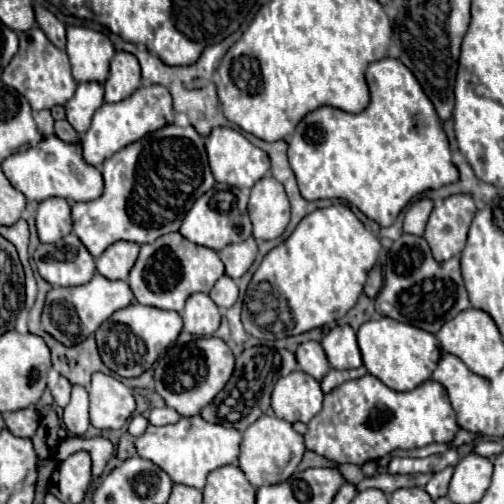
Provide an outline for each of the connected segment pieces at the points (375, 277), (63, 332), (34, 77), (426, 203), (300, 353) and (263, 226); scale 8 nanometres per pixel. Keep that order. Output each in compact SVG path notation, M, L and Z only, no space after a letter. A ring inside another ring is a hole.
M375 267L371 273L369 273L369 277L367 277L367 283L365 283L365 295L367 297L375 297L377 293L379 293L379 289L381 289L381 285L383 285L383 279L381 279L381 271L379 271L379 267Z
M95 273L93 279L79 287L53 287L47 293L43 309L43 329L59 339L63 345L75 345L97 331L97 327L109 319L117 309L133 303L131 289L125 281L109 281L107 277Z
M37 25L19 33L19 51L3 71L3 83L25 95L33 111L65 105L77 87L77 81L71 75L67 53L57 49Z
M419 199L415 201L407 213L405 213L405 221L403 221L403 231L411 233L411 235L423 235L427 219L433 211L433 201L429 199Z
M317 341L301 343L297 349L297 361L299 361L299 369L309 373L311 377L315 377L317 381L321 381L327 375L327 371L331 369L331 365L327 363L327 355L325 355L321 343L317 343Z
M263 177L251 189L249 219L255 239L277 239L289 223L289 201L283 185L273 177Z

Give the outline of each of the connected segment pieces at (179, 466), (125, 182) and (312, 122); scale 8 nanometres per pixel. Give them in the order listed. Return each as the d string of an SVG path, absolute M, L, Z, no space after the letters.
M181 417L177 423L163 427L149 425L149 429L135 439L135 447L141 457L159 465L171 477L173 483L189 485L195 489L205 487L205 477L213 469L237 463L239 443L241 443L239 431L235 431L233 427L207 423L201 417Z
M167 125L143 139L123 147L101 165L105 191L99 199L73 203L73 231L85 243L93 257L99 257L115 241L151 243L157 237L177 231L183 217L199 195L215 183L203 137L195 127Z
M385 57L371 63L367 69L367 83L371 89L371 103L365 111L351 115L335 107L319 107L301 119L289 143L289 163L305 199L343 199L381 227L389 227L413 197L427 189L455 183L459 171L451 161L451 147L431 99L427 99L415 75L411 75L399 59Z

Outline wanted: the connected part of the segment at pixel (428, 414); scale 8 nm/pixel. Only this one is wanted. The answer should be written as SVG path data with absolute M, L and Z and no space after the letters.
M373 375L345 381L325 395L323 409L307 423L305 447L341 465L377 461L395 449L419 449L431 443L451 445L459 431L447 391L437 381L425 381L413 391L393 391Z

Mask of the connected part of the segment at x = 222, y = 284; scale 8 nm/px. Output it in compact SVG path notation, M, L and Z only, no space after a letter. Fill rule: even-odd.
M223 275L223 277L215 283L215 287L211 289L211 293L209 293L209 297L215 301L215 305L217 305L219 309L229 309L229 307L237 301L237 295L239 295L237 285L235 285L235 281L233 281L231 277L227 277L227 275Z

